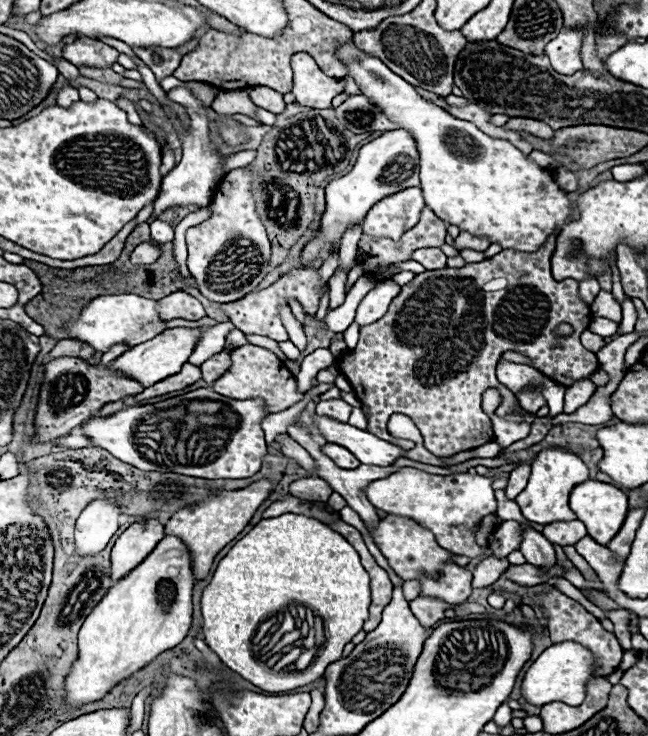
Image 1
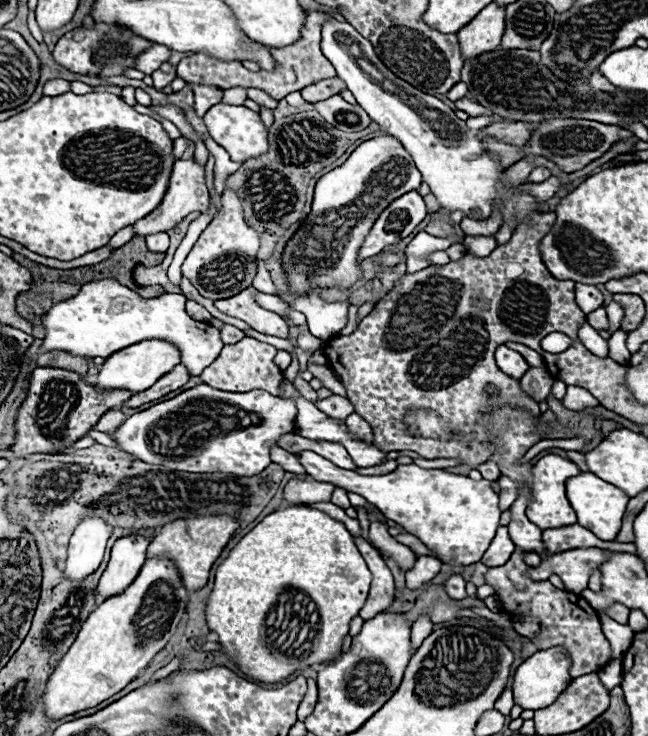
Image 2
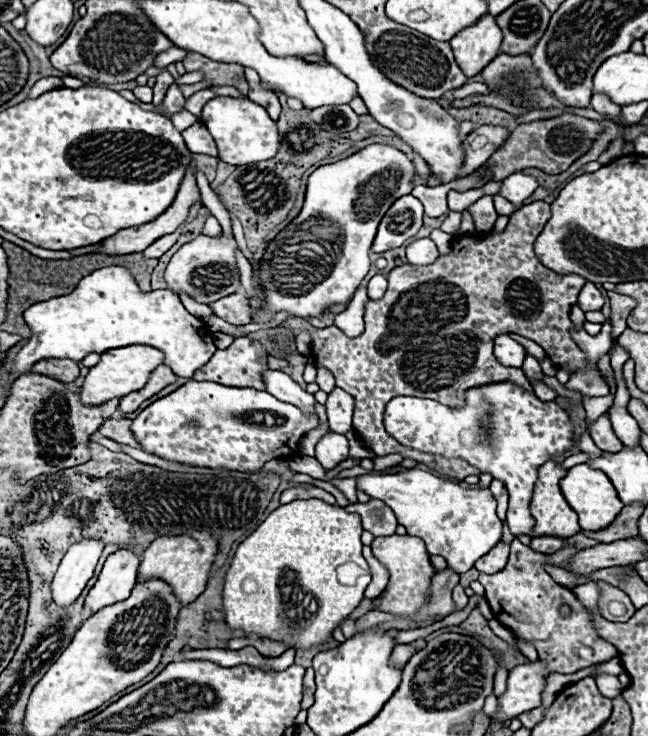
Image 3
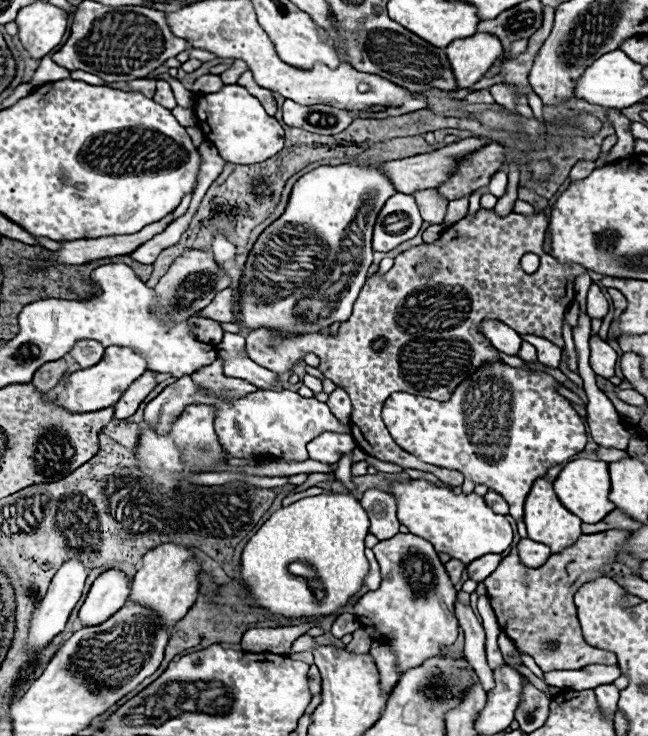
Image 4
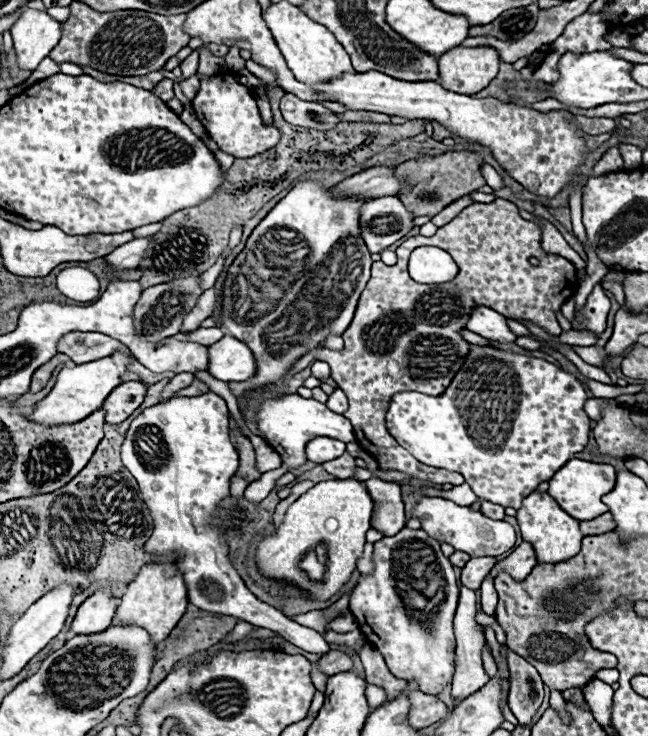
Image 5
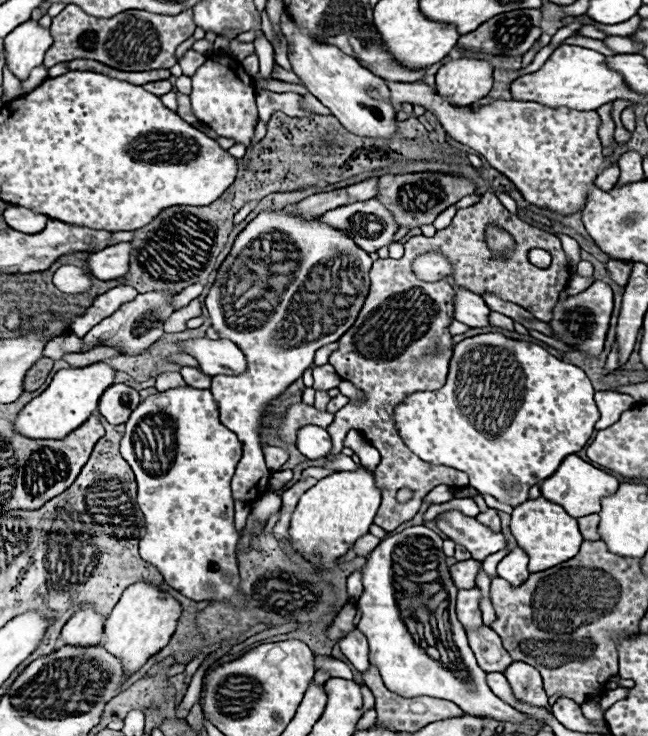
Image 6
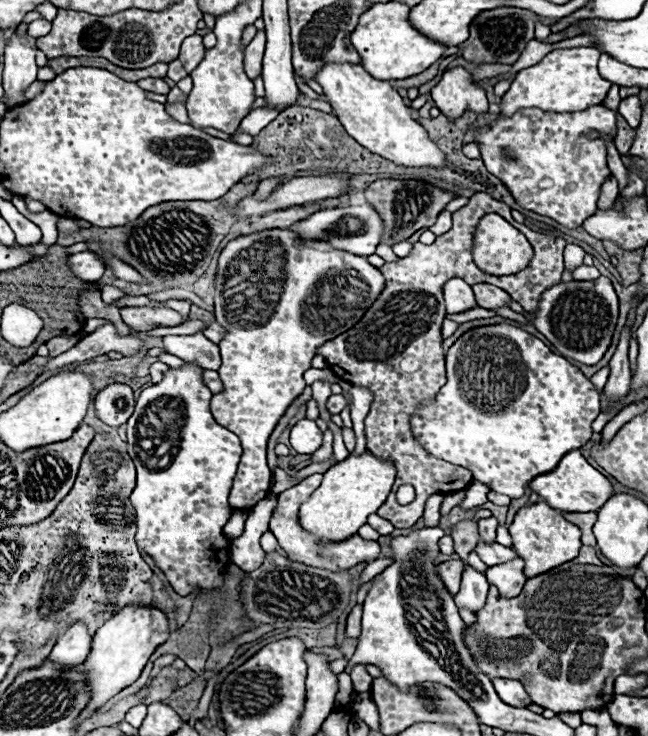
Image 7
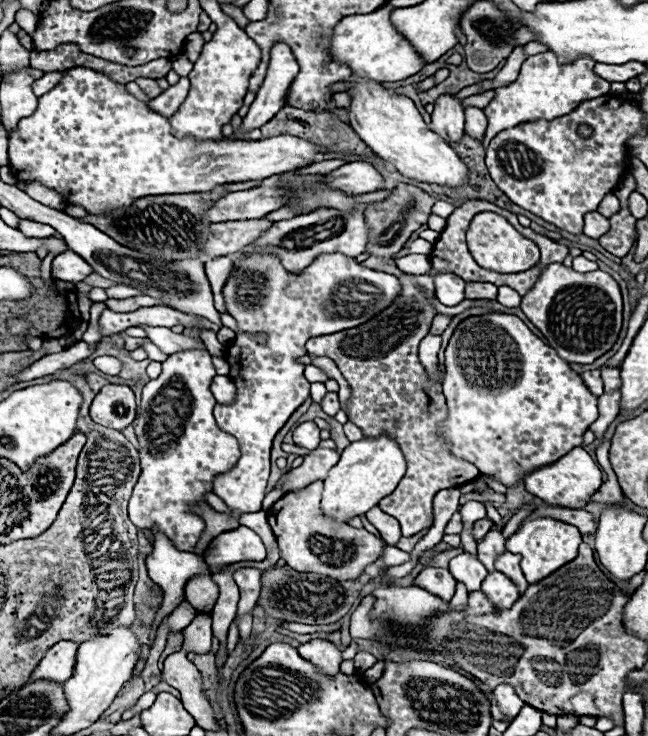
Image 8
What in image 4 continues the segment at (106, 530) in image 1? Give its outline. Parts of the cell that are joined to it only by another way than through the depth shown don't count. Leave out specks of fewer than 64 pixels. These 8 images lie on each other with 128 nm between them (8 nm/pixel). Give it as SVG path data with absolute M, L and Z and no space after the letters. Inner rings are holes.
M68 558L60 570L56 572L56 576L52 578L52 584L48 588L48 594L44 596L44 600L40 602L38 610L34 612L32 616L32 622L30 622L30 636L28 636L28 644L32 646L32 650L38 650L42 646L46 646L46 642L50 642L50 638L54 638L56 634L60 634L66 626L66 620L72 612L72 608L76 606L76 602L80 600L82 596L82 590L84 590L84 580L88 576L88 568L82 560L78 558Z

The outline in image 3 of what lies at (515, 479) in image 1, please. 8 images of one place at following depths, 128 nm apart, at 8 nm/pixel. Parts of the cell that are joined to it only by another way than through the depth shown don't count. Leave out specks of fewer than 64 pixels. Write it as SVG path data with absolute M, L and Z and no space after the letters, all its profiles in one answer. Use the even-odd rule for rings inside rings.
M492 480L490 490L492 490L492 494L494 494L496 500L498 500L498 510L496 510L496 514L498 514L500 520L504 520L504 518L506 518L506 508L508 508L508 490L504 488L504 484L502 484L500 480Z

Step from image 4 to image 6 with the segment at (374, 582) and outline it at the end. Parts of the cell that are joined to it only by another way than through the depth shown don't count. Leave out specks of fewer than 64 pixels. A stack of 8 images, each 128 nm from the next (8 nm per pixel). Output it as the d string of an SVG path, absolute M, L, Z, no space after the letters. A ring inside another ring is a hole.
M366 534L366 536L362 536L362 538L354 544L354 552L356 552L358 556L368 556L368 554L378 546L378 542L380 542L380 538L376 538L376 536L372 536L372 534Z

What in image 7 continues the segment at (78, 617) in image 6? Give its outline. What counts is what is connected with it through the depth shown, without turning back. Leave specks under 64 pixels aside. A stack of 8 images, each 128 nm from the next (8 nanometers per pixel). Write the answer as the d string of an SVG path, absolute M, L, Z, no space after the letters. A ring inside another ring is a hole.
M84 622L72 624L54 644L48 660L54 660L58 664L82 664L92 648L92 634L88 632Z

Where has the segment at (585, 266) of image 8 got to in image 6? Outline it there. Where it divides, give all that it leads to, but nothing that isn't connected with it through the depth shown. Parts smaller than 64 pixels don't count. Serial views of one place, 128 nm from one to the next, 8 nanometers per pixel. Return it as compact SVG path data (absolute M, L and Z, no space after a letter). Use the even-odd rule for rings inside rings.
M572 274L572 278L570 278L570 284L568 284L566 292L568 292L570 296L574 296L574 294L580 294L582 290L586 290L586 288L590 286L590 282L594 282L594 278L592 278L592 276L584 278L584 276L578 276L578 274Z

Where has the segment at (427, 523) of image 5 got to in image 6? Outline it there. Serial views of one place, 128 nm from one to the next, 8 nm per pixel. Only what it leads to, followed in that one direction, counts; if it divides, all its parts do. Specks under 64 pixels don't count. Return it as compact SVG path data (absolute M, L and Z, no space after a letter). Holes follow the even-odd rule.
M448 510L436 516L436 526L452 542L464 546L474 560L484 560L486 556L506 548L508 540L502 532L494 532L480 524L476 518L464 516L460 510Z

